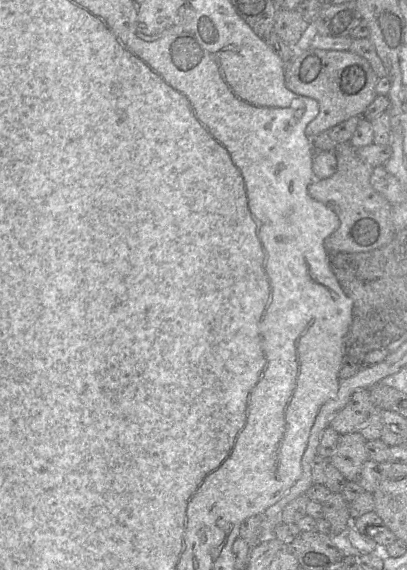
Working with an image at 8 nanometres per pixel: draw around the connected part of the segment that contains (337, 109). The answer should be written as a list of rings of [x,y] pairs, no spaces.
[[[308,48],[296,51],[294,57],[285,63],[285,86],[287,89],[301,96],[315,99],[319,105],[318,115],[306,126],[306,136],[312,137],[351,118],[363,115],[366,108],[373,102],[377,93],[375,86],[378,77],[368,61],[350,50],[335,51]]]

